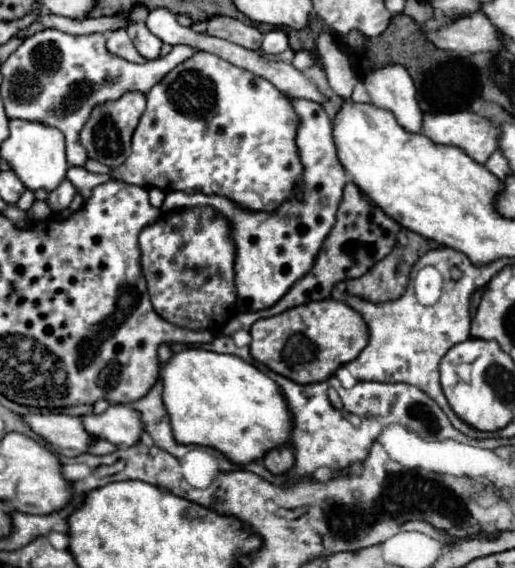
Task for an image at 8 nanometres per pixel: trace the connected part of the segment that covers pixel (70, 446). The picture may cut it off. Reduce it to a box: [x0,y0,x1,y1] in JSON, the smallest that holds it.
[23,414,97,456]

